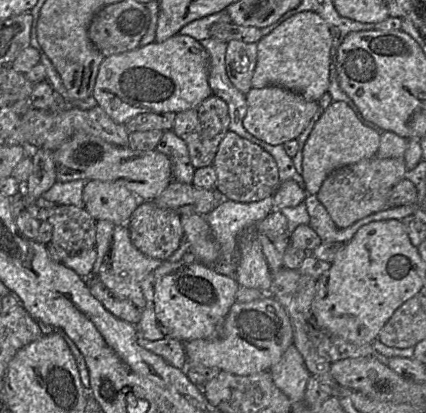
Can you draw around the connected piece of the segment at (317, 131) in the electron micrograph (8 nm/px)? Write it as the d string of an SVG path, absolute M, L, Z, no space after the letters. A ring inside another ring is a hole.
M333 101L315 123L302 149L301 177L307 193L316 195L333 171L375 157L383 132L387 131L364 125L346 103Z

